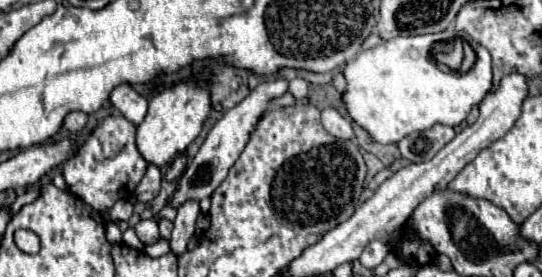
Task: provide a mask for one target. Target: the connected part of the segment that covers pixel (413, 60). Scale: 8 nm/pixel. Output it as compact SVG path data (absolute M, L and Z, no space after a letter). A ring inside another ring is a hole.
M453 25L441 33L421 35L421 37L395 37L369 51L361 51L355 59L345 65L347 93L343 103L349 117L359 123L375 141L397 143L403 137L431 129L433 125L461 125L473 107L477 107L483 97L493 87L491 53L473 41L467 33L457 31ZM461 37L471 43L477 53L475 67L469 73L457 73L443 69L433 57L431 47L439 41L449 41Z

